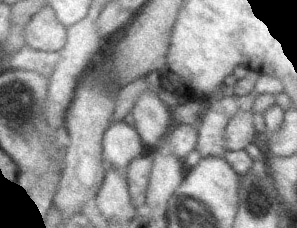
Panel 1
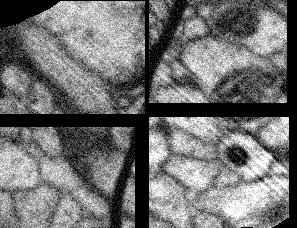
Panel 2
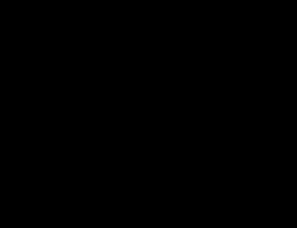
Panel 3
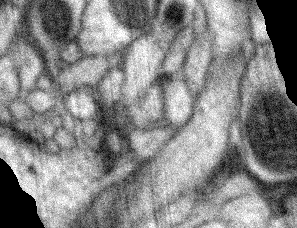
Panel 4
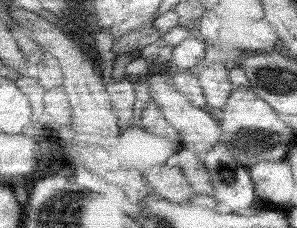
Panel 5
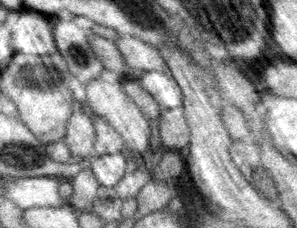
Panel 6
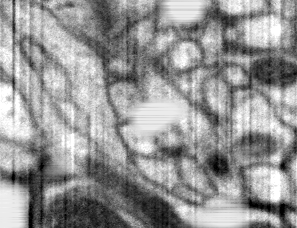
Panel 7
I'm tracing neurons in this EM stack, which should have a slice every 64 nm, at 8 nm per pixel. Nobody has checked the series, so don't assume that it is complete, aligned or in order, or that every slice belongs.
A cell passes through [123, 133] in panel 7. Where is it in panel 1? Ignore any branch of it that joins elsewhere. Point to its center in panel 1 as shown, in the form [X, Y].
[121, 144]

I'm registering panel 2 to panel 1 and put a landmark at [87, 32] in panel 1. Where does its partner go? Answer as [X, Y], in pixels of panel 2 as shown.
[52, 164]

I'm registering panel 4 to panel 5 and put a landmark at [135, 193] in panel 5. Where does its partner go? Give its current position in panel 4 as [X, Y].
[218, 92]

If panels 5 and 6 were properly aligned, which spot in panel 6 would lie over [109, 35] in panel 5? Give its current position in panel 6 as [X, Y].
[176, 204]

